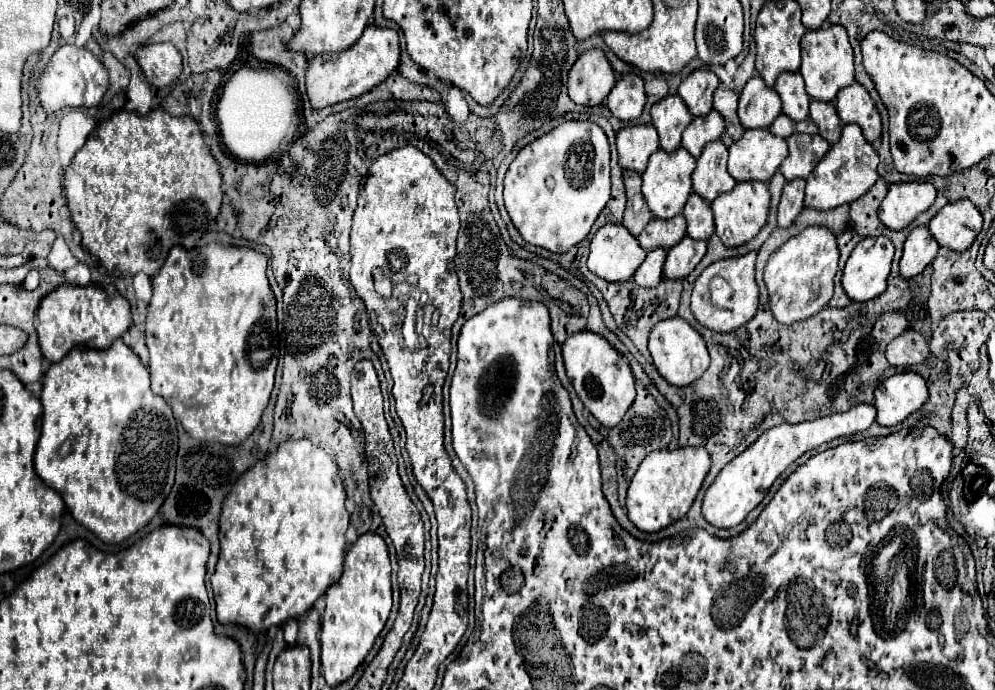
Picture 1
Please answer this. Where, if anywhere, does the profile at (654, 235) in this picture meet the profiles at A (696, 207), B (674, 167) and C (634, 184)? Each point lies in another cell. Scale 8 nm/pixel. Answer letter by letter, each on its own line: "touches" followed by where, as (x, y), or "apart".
A: touches (685, 222)
B: touches (668, 218)
C: touches (644, 227)

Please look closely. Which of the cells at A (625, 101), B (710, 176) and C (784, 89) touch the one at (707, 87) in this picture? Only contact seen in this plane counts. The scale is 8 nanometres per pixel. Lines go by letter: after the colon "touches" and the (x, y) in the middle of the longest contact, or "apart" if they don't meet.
A: apart
B: apart
C: apart

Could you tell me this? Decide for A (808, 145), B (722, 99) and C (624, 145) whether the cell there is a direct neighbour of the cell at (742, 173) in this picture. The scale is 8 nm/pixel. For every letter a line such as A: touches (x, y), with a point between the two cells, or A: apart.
A: touches (787, 153)
B: touches (741, 137)
C: apart

